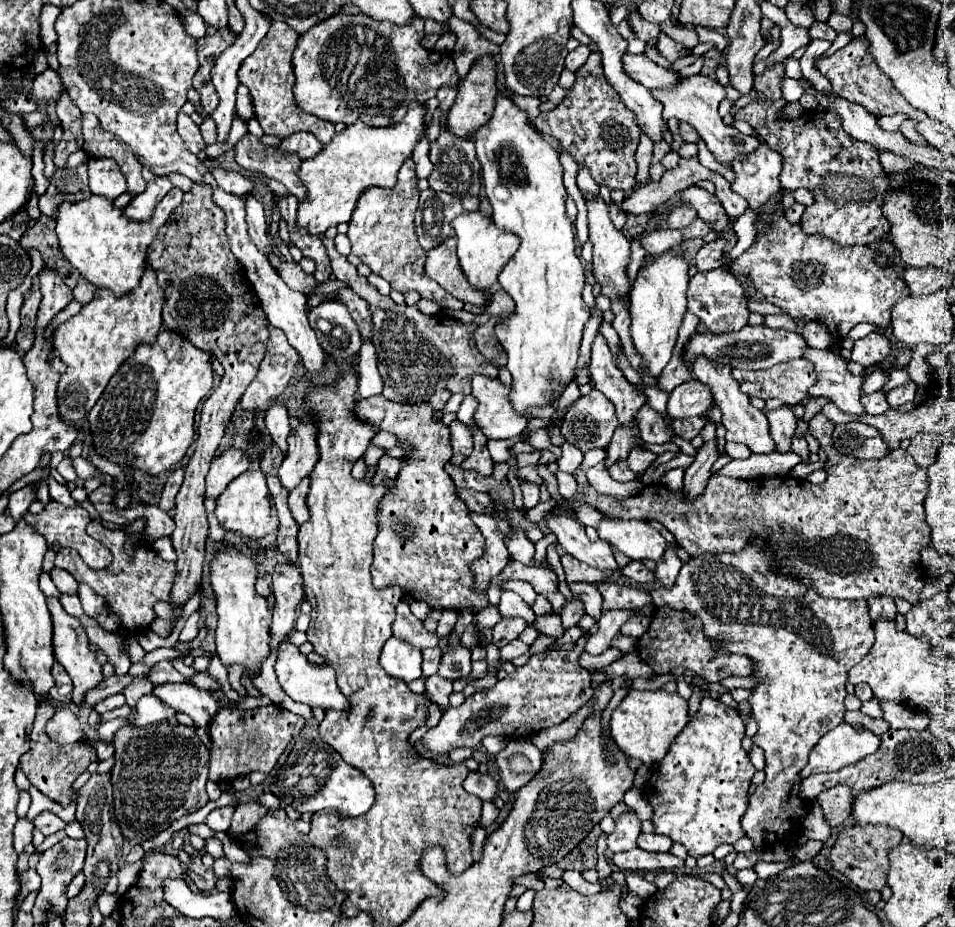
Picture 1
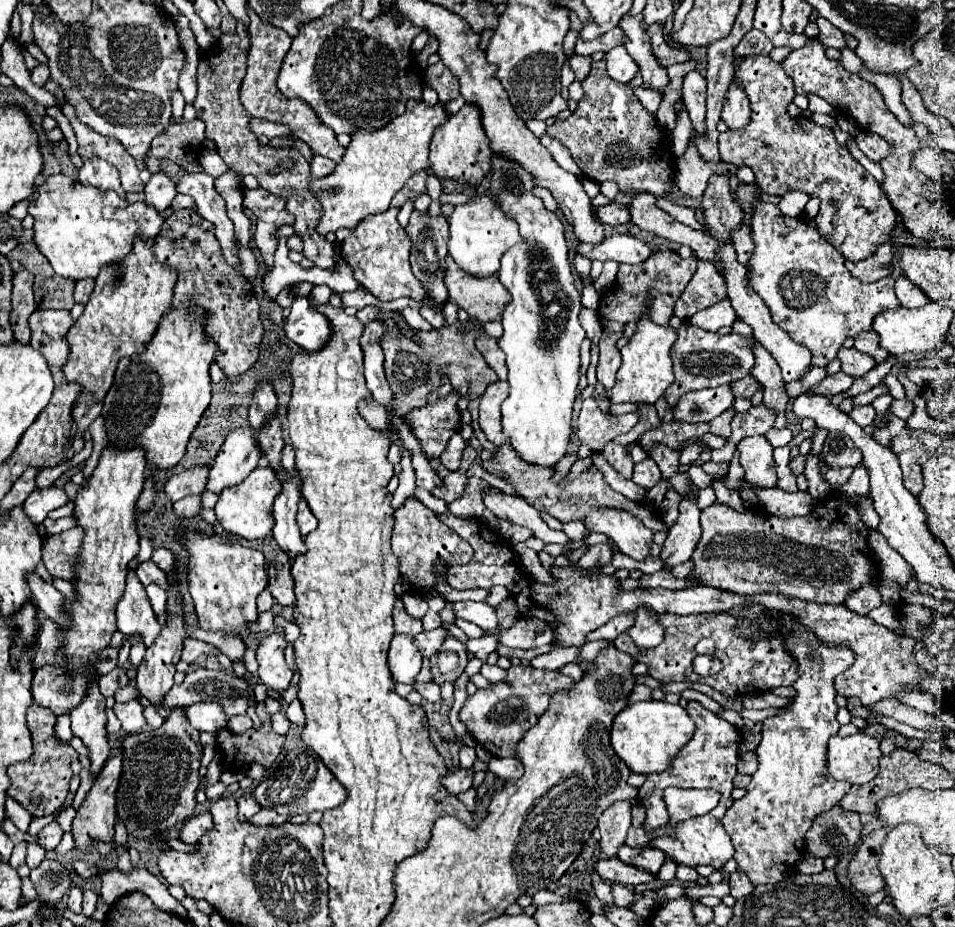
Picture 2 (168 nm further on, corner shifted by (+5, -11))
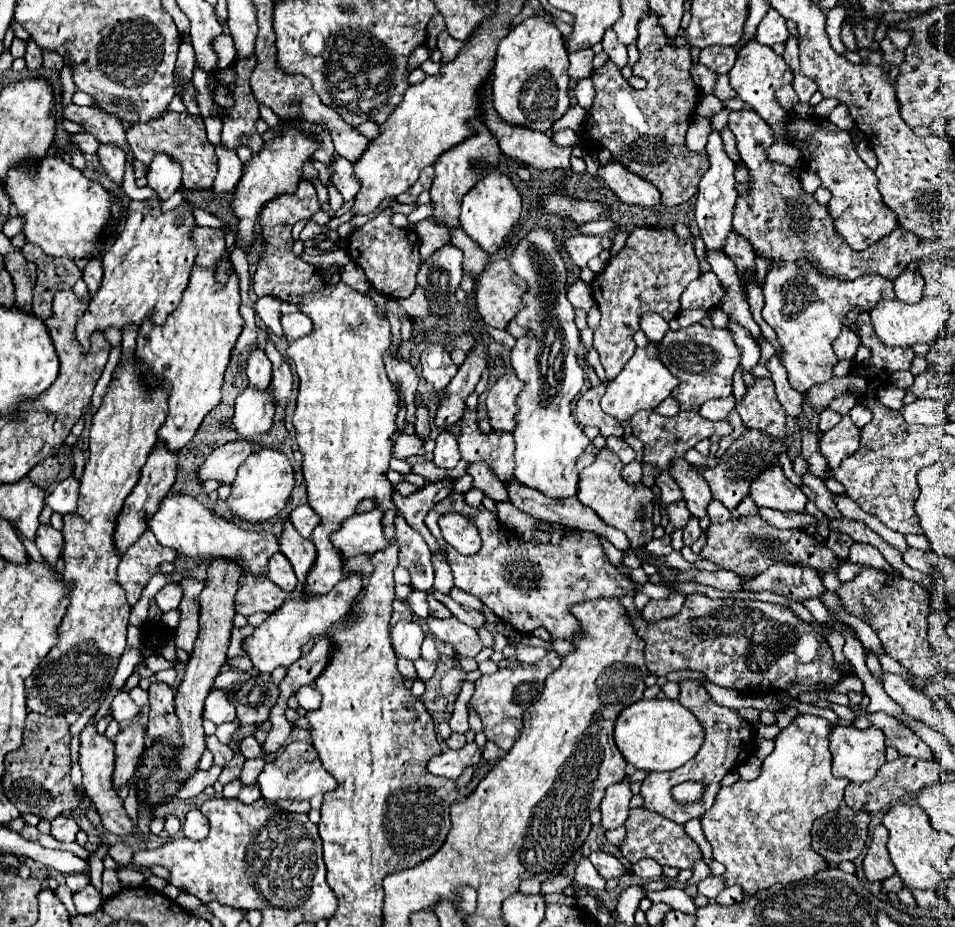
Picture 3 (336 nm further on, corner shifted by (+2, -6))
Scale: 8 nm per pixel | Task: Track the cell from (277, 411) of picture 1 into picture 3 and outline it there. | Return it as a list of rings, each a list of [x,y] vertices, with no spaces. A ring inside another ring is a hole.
[[[260,348],[252,350],[252,354],[248,358],[246,372],[250,378],[250,386],[256,390],[266,390],[272,382],[272,364]]]

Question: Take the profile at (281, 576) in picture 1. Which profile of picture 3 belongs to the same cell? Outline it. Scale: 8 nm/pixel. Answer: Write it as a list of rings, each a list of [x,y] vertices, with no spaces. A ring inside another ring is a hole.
[[[276,552],[270,560],[268,560],[268,578],[280,586],[284,592],[294,592],[296,588],[296,574],[294,568],[290,568],[290,562],[286,560],[286,556],[282,552]]]

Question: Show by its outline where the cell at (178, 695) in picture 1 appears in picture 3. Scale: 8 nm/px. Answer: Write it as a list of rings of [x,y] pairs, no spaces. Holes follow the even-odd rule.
[[[212,690],[204,702],[204,720],[218,724],[224,722],[234,722],[236,720],[236,710],[226,698],[226,692],[222,690]]]

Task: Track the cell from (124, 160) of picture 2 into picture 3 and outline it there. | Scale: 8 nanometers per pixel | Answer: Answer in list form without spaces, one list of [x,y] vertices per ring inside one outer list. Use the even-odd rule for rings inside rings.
[[[68,104],[64,108],[64,118],[82,126],[82,130],[86,134],[92,134],[100,144],[112,144],[122,148],[126,152],[128,164],[134,164],[134,154],[130,146],[126,144],[126,132],[122,128],[122,122],[116,116],[108,116],[106,112],[94,106]]]

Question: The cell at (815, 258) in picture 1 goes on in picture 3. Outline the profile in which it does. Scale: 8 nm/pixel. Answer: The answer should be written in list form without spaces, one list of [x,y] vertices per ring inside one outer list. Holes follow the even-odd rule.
[[[772,260],[768,266],[768,274],[764,278],[764,300],[766,306],[762,310],[764,320],[776,330],[778,334],[778,342],[784,348],[784,356],[782,356],[782,364],[788,370],[788,382],[792,388],[796,388],[798,392],[810,390],[816,384],[824,384],[826,380],[832,378],[832,368],[838,362],[834,358],[834,350],[832,350],[832,342],[840,336],[840,330],[844,328],[842,318],[852,310],[858,308],[860,312],[870,312],[880,300],[886,298],[896,298],[894,294],[894,282],[888,278],[882,278],[878,274],[864,274],[858,276],[856,280],[838,280],[828,276],[826,272],[822,272],[814,262],[778,262]]]

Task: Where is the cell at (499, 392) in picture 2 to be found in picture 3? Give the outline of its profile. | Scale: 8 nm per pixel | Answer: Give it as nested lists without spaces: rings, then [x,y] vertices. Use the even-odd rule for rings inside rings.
[[[506,374],[498,378],[498,382],[490,388],[486,396],[488,420],[494,430],[498,432],[512,432],[514,430],[514,398],[522,390],[522,382],[514,374]]]

